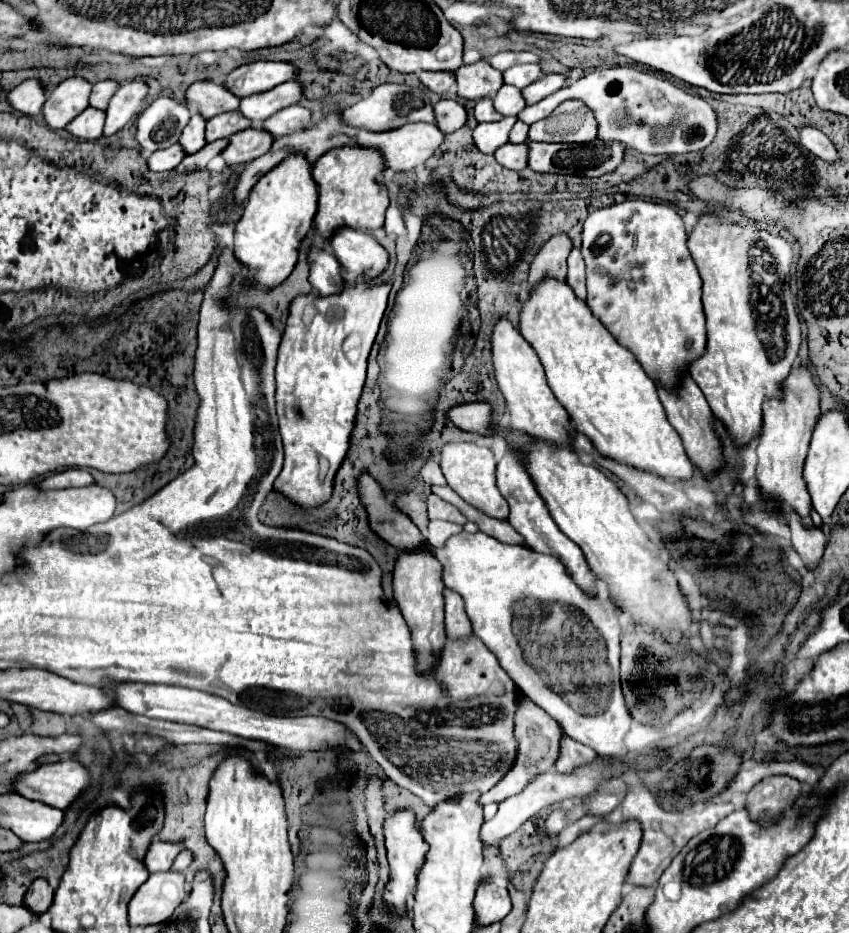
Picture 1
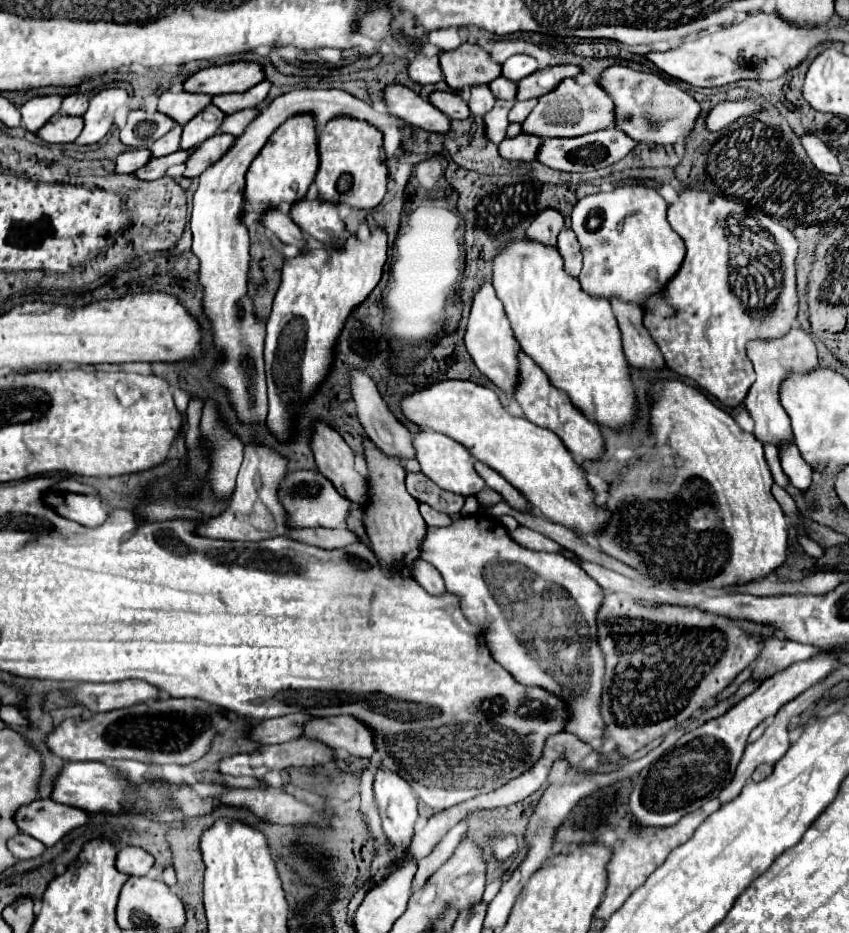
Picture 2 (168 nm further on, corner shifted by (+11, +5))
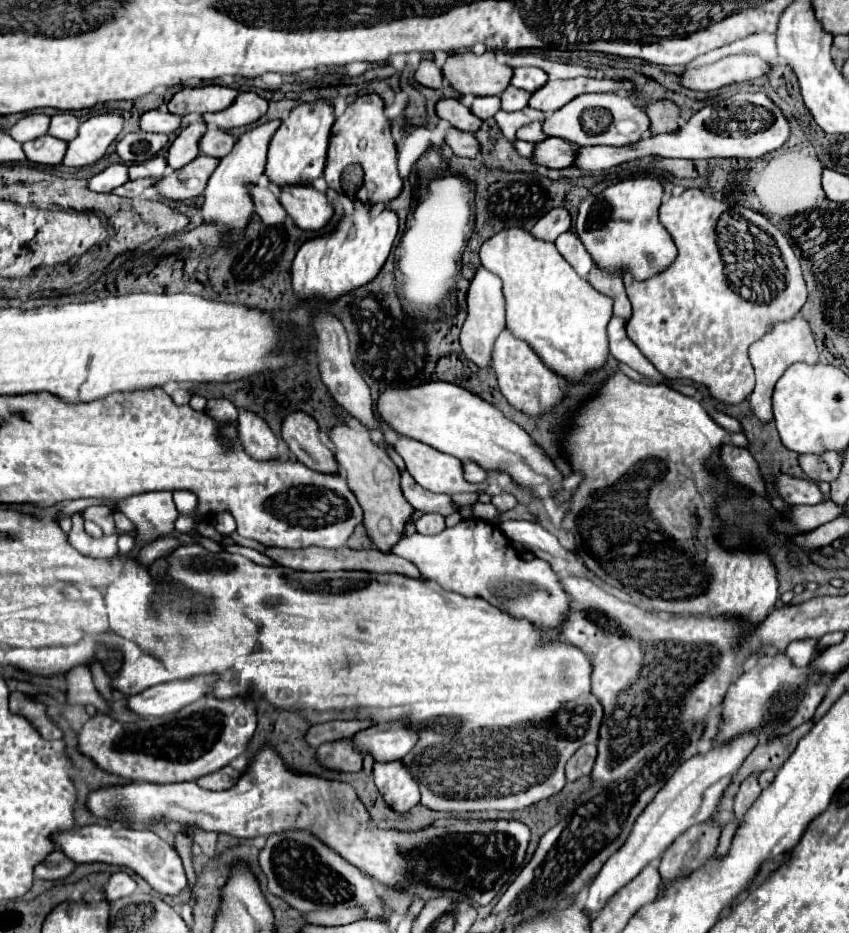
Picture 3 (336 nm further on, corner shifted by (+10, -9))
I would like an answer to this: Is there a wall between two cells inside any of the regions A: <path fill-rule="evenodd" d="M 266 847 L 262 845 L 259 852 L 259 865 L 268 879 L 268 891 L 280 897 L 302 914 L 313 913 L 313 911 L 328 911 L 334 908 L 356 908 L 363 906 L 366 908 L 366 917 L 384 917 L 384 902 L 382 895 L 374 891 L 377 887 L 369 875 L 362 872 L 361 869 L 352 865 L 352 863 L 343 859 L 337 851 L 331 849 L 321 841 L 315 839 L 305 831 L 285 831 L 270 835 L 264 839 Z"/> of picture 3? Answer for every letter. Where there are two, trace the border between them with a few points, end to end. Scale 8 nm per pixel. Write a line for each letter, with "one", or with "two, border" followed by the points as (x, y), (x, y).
A: one

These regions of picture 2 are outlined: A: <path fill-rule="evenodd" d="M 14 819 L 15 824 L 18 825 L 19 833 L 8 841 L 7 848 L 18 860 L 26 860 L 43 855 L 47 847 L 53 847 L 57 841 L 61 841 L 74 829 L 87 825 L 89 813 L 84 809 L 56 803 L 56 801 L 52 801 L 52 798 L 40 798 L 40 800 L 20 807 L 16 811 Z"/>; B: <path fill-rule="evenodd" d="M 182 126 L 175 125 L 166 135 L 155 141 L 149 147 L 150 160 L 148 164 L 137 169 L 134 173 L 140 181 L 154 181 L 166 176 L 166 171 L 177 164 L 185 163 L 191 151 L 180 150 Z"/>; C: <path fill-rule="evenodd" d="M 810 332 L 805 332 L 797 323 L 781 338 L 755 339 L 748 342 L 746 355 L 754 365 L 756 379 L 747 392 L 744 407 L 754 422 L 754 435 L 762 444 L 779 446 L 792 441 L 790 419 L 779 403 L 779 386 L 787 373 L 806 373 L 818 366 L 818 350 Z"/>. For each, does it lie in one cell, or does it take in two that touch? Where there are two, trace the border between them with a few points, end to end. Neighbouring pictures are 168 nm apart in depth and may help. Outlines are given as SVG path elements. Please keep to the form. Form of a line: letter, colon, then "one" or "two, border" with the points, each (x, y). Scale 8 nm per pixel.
A: two, border (19, 832), (25, 832), (33, 836), (46, 847)
B: two, border (180, 150), (165, 154), (150, 158)
C: one

